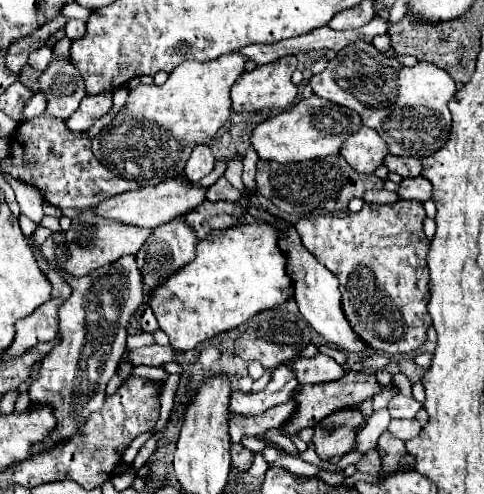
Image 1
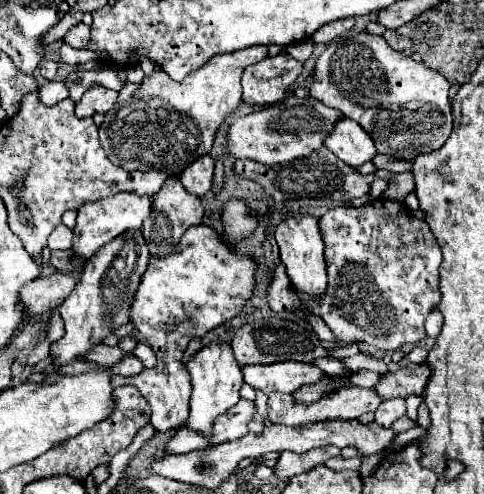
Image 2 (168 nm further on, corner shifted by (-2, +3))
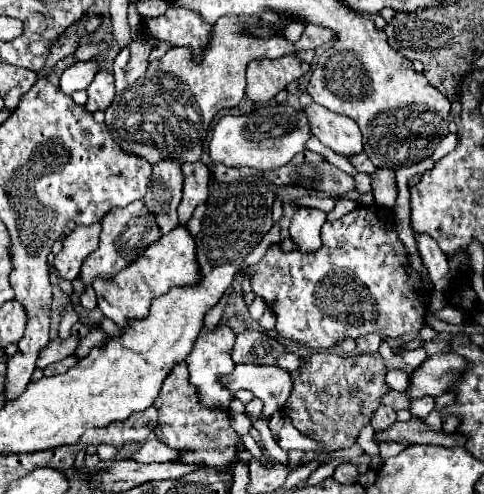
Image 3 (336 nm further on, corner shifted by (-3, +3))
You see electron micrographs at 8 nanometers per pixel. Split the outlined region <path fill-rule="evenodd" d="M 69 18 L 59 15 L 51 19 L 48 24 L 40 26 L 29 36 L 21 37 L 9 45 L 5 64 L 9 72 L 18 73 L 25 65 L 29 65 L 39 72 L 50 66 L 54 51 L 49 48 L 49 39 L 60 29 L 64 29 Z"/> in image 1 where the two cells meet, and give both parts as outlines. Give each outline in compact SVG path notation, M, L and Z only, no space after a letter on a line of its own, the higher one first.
M59 15L51 19L48 24L40 26L40 29L34 31L29 36L21 37L9 45L5 64L9 72L18 73L27 65L29 54L35 49L40 49L43 45L49 45L49 39L60 29L64 29L69 18L65 15Z
M43 45L40 49L35 49L32 54L29 54L27 65L43 72L50 66L50 62L54 51L49 48L49 45Z

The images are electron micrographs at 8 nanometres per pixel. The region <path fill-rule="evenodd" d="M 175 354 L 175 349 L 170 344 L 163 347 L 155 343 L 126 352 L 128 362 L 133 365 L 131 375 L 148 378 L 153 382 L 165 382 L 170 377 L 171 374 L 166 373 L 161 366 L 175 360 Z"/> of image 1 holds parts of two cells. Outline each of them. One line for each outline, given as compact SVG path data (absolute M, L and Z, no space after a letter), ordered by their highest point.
M155 343L126 352L127 360L132 362L133 366L150 365L154 367L161 367L175 360L175 354L175 349L170 344L163 347Z
M141 365L141 366L133 366L133 369L131 371L132 376L138 376L143 378L148 378L149 380L154 381L166 381L170 373L166 373L161 367L154 367L154 366L148 366L148 365Z

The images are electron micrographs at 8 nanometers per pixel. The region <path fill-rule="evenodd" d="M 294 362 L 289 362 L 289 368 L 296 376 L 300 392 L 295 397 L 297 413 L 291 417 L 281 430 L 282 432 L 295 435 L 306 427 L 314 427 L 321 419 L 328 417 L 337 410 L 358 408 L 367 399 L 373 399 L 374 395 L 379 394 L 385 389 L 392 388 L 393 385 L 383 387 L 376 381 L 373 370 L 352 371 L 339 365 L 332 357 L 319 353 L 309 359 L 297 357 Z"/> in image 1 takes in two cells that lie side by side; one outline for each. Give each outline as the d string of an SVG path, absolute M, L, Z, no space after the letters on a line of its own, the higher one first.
M323 353L309 359L297 358L288 364L299 385L316 385L337 381L342 378L347 370L344 366L336 363L332 357Z
M346 370L341 379L329 383L320 383L316 385L299 385L300 392L295 397L297 404L297 413L291 417L281 430L282 432L295 435L306 427L314 427L321 419L328 417L337 410L358 408L367 399L373 399L374 395L379 394L385 389L392 388L393 385L383 387L376 381L376 375L373 370L352 371Z

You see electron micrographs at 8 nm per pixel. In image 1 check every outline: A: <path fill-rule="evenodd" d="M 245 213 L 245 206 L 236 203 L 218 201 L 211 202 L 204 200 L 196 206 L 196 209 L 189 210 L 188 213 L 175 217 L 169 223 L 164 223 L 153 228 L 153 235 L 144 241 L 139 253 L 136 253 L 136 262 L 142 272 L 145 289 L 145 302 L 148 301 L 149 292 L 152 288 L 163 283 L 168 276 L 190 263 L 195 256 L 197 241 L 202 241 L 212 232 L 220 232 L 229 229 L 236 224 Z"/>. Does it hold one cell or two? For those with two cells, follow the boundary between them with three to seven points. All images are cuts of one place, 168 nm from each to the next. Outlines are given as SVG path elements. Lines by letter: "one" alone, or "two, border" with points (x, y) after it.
A: two, border (181, 216), (191, 228), (197, 240)

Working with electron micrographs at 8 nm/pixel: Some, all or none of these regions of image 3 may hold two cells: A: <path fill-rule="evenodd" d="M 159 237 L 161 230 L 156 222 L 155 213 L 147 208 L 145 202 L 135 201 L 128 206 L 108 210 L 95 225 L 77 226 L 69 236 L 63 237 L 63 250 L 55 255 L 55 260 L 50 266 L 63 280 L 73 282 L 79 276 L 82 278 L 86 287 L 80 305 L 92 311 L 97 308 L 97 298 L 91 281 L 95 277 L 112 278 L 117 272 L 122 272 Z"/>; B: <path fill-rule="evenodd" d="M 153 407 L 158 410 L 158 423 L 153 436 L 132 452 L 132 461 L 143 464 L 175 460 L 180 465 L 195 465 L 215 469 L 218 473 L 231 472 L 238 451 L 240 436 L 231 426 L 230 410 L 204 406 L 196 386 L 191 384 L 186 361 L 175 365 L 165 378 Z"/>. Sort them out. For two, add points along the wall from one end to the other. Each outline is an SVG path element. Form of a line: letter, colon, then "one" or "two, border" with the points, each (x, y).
A: two, border (100, 222), (97, 246), (82, 263), (80, 275)
B: two, border (153, 436), (175, 451), (175, 459)

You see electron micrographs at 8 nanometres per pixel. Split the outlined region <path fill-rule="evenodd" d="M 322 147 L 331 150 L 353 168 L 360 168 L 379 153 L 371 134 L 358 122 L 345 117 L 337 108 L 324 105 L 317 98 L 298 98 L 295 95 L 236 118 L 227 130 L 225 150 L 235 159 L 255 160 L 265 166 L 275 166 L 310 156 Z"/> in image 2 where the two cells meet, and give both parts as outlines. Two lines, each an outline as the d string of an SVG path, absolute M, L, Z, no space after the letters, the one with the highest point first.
M288 96L280 103L267 105L252 114L236 118L227 130L225 150L235 159L249 159L265 166L305 158L324 147L326 137L345 117L337 108L324 105L317 98Z
M342 117L334 130L330 131L324 147L353 168L360 168L364 162L372 161L379 153L371 134L358 122L347 117Z

